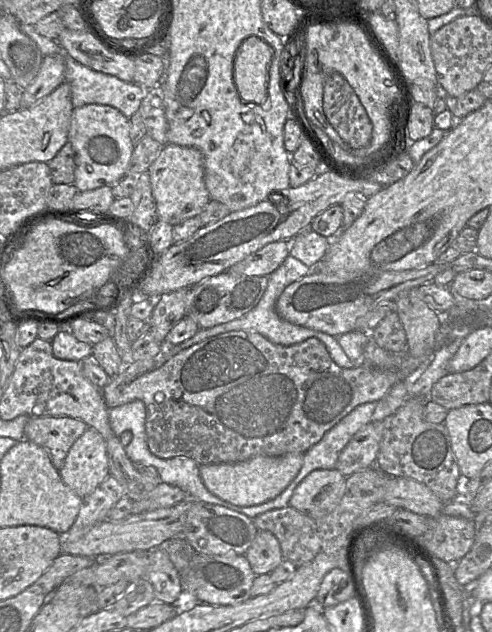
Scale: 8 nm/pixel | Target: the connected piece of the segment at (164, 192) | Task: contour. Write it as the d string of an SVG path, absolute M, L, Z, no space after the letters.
M168 143L163 146L147 172L160 221L175 226L197 216L211 201L204 182L203 156L196 148Z

